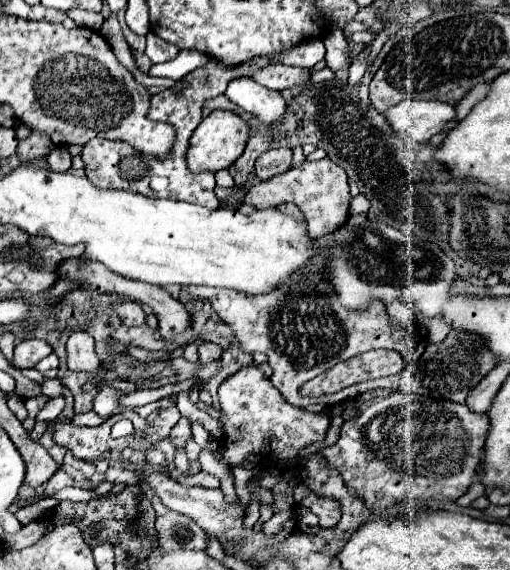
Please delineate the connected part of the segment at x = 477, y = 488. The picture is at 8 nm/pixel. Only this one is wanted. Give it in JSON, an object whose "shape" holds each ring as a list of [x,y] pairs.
{"shape":[[[474,483],[469,488],[469,491],[461,496],[461,507],[470,506],[470,504],[477,499],[477,497],[481,497],[485,495],[485,488],[481,483]]]}

